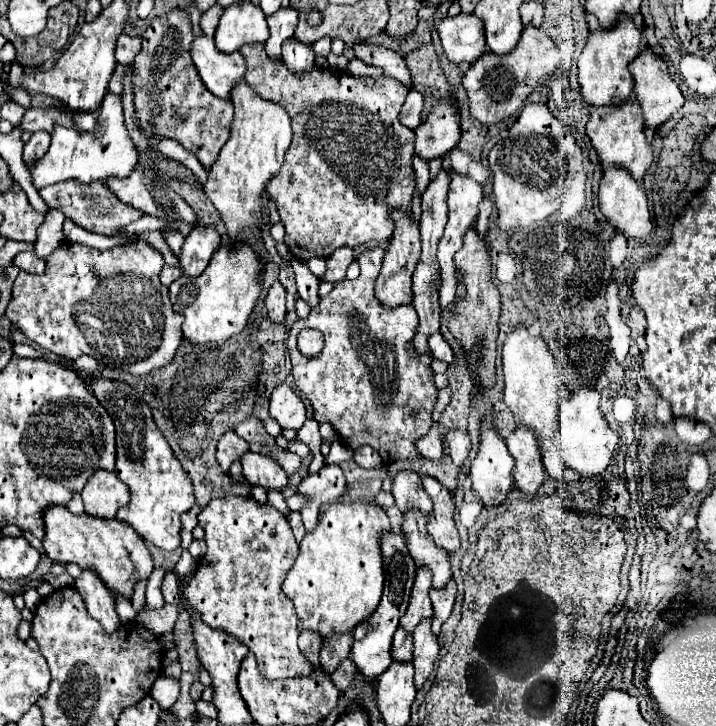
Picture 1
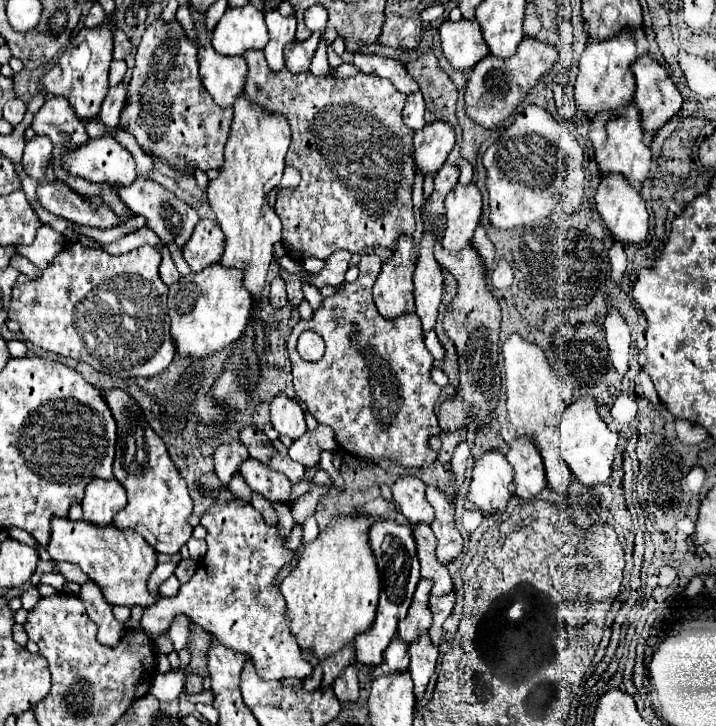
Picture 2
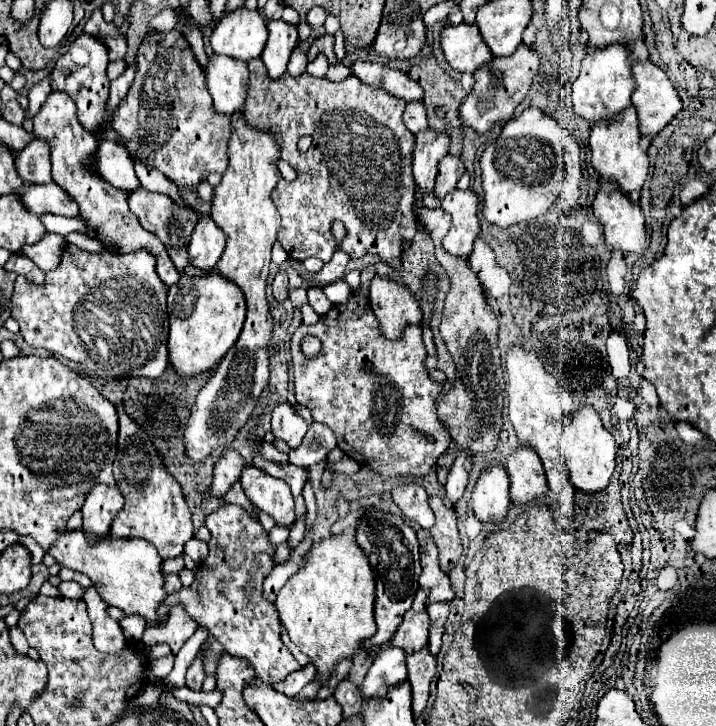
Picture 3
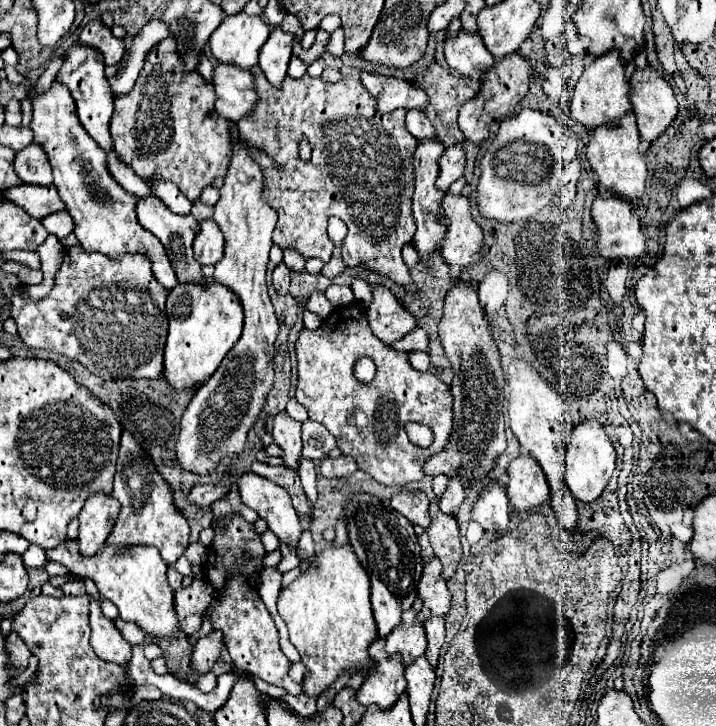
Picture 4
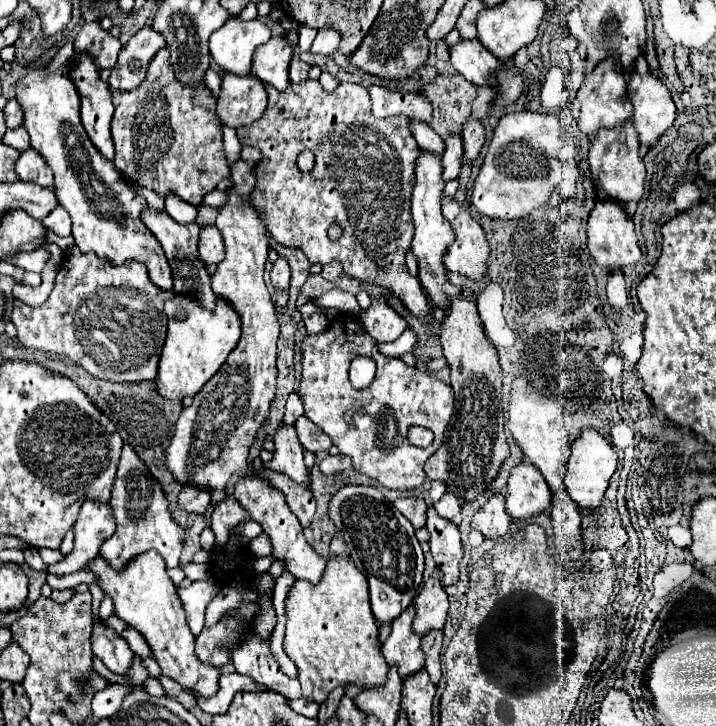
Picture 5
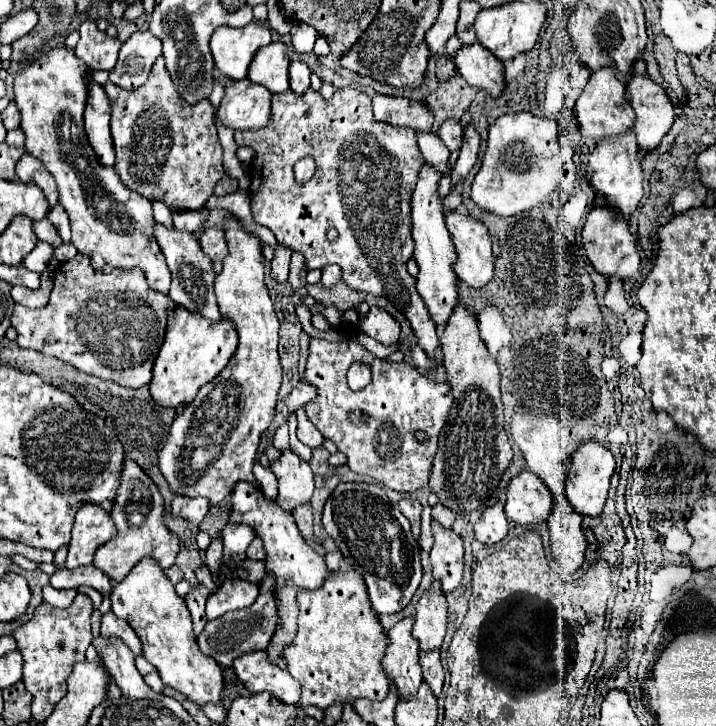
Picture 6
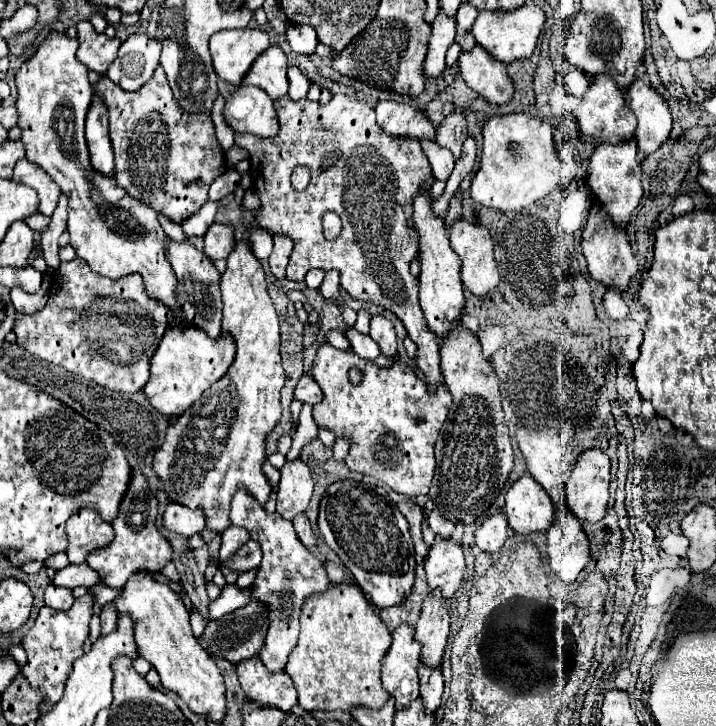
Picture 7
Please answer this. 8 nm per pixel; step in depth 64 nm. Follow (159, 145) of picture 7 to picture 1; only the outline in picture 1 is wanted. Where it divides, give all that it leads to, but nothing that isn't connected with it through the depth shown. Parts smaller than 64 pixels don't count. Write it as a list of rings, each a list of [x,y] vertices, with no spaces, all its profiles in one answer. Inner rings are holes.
[[[172,8],[168,14],[158,16],[152,20],[150,28],[142,34],[142,48],[134,60],[134,72],[132,72],[132,84],[134,84],[134,110],[136,110],[136,126],[144,134],[144,138],[168,138],[176,140],[184,150],[194,154],[198,162],[204,168],[210,168],[216,162],[216,156],[220,148],[226,144],[230,136],[230,124],[232,124],[232,102],[220,100],[212,96],[200,76],[196,76],[196,66],[192,64],[192,26],[186,8]]]

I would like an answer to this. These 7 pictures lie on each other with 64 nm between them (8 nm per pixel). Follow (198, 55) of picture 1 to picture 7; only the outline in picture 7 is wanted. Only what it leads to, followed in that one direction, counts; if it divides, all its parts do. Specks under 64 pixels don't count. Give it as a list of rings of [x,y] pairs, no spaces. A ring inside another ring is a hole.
[[[240,86],[230,94],[224,106],[224,120],[234,132],[260,138],[278,136],[278,120],[272,98],[256,86]]]

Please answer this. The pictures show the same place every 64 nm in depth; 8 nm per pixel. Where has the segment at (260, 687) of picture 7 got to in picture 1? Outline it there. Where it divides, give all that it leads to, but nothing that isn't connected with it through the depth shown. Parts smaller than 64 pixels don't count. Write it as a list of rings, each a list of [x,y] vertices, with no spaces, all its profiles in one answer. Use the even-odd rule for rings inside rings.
[[[226,496],[214,498],[198,514],[198,524],[206,530],[208,550],[194,572],[192,580],[182,590],[178,604],[164,604],[162,608],[144,608],[136,622],[144,624],[156,636],[172,632],[180,610],[200,614],[202,622],[210,628],[236,636],[254,656],[260,674],[268,680],[310,676],[312,664],[298,648],[298,618],[292,600],[284,596],[282,582],[290,572],[298,544],[286,518],[268,506],[258,506],[252,496]]]

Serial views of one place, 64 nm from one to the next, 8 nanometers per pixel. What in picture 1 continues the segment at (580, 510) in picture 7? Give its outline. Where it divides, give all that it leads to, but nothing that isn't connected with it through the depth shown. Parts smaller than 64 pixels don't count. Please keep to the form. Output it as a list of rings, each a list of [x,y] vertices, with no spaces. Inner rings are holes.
[[[580,389],[560,406],[560,430],[558,430],[558,450],[564,462],[584,478],[598,478],[606,472],[614,448],[618,444],[616,432],[610,430],[608,422],[600,414],[600,394],[590,389]]]

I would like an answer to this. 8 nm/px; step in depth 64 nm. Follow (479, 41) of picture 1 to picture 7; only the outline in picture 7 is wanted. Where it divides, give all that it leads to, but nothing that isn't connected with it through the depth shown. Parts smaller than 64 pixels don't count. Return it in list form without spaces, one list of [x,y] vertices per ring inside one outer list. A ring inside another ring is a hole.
[[[474,46],[472,52],[460,54],[460,74],[464,82],[490,104],[508,104],[514,84],[506,72],[506,64],[494,60],[484,48]]]

